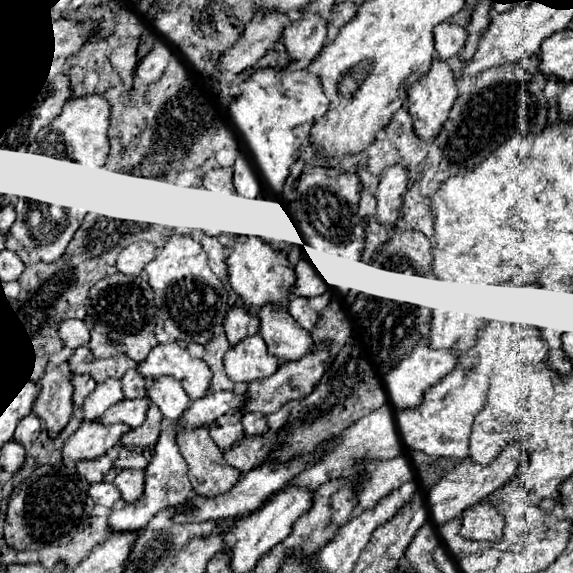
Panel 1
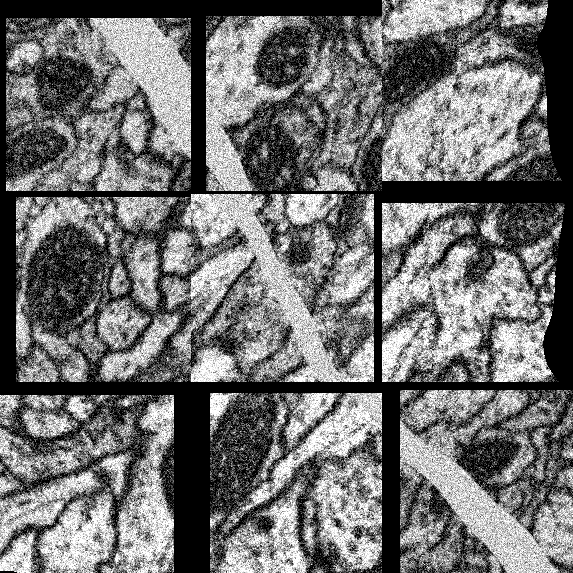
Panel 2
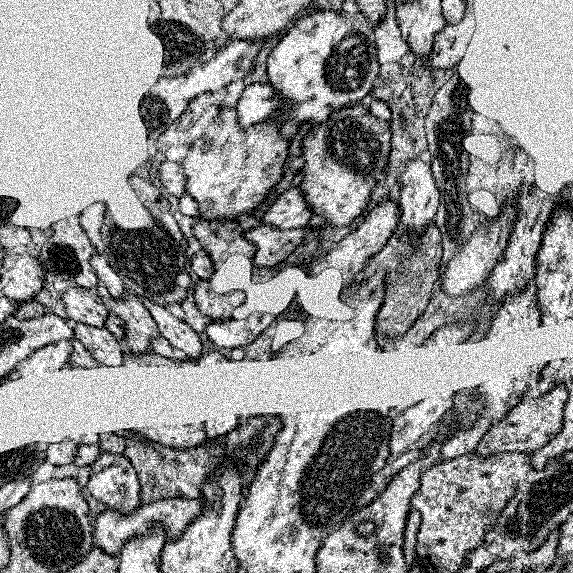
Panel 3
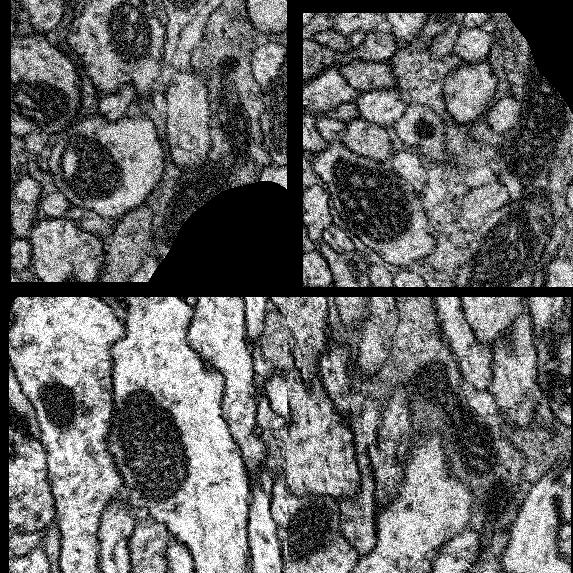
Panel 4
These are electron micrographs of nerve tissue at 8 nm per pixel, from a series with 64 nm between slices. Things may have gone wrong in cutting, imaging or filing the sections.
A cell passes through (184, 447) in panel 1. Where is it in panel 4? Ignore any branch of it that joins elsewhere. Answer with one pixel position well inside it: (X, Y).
(360, 136)

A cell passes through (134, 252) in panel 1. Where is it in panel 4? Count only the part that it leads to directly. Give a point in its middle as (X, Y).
(482, 201)

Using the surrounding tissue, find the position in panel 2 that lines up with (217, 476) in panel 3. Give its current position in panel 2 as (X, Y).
(87, 454)

